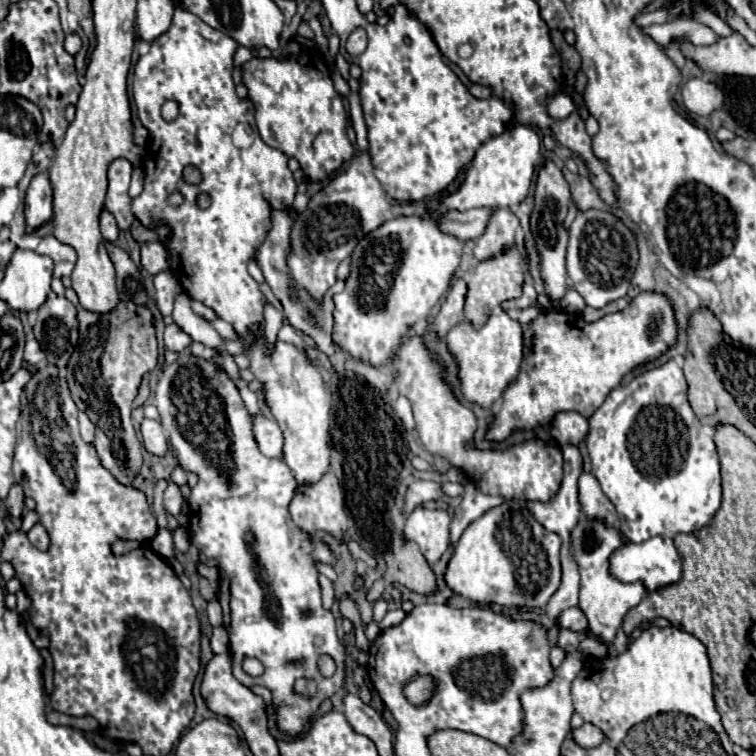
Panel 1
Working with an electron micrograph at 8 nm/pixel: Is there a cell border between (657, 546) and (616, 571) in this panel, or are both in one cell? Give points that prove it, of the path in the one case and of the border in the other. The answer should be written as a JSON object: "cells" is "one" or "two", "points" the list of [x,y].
{"cells":"one","points":[[635,560]]}

